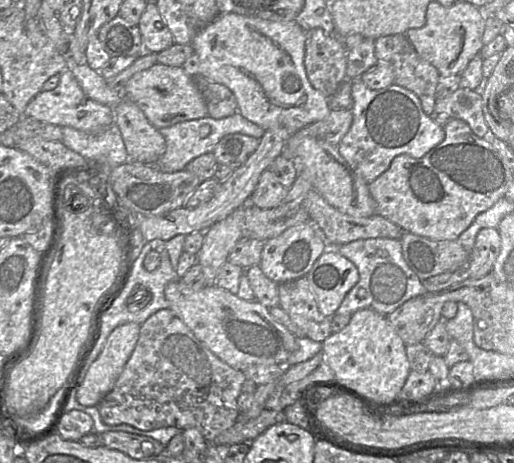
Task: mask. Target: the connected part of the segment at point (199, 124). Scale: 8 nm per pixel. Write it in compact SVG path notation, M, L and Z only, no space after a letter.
M239 111L222 119L205 116L200 119L183 121L170 127L160 129L166 142L166 150L154 164L164 172L175 172L185 169L186 165L198 156L212 152L218 142L226 135L240 133L261 139L265 130L247 120Z

